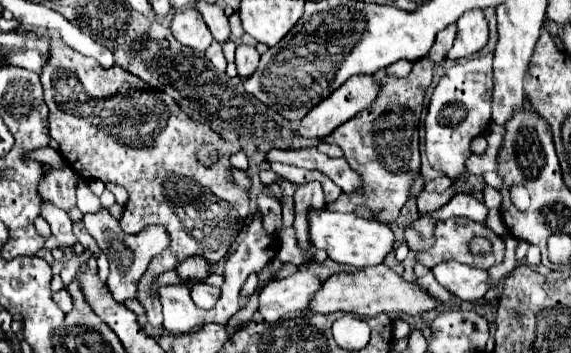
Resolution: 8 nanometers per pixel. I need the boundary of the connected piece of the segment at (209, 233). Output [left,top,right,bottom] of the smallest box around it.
[22,29,250,327]

